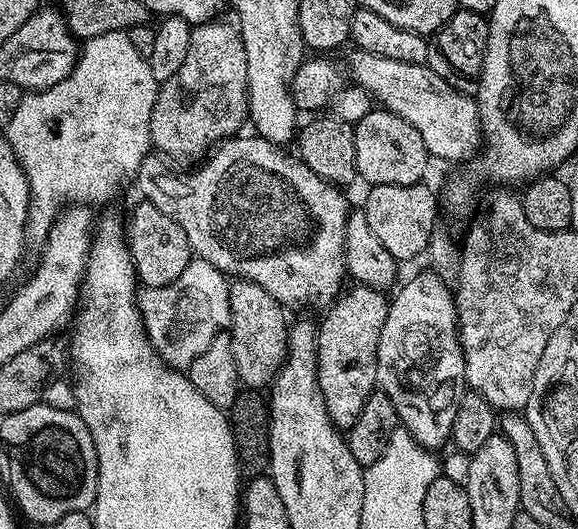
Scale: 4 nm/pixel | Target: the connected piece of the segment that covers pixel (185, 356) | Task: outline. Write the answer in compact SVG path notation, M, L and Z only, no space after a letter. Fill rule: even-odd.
M191 259L180 278L164 287L143 288L138 294L138 310L142 312L142 322L146 324L146 337L155 353L170 366L179 371L189 370L190 364L208 351L208 346L216 335L230 327L230 281L212 263Z

